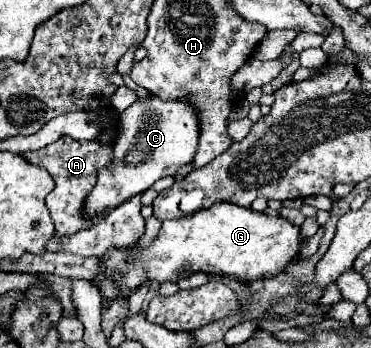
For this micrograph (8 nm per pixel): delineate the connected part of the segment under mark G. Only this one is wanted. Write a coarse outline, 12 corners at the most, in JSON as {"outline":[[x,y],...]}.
{"outline":[[231,202],[165,220],[145,248],[99,258],[97,288],[195,272],[271,278],[297,258],[299,228]]}

